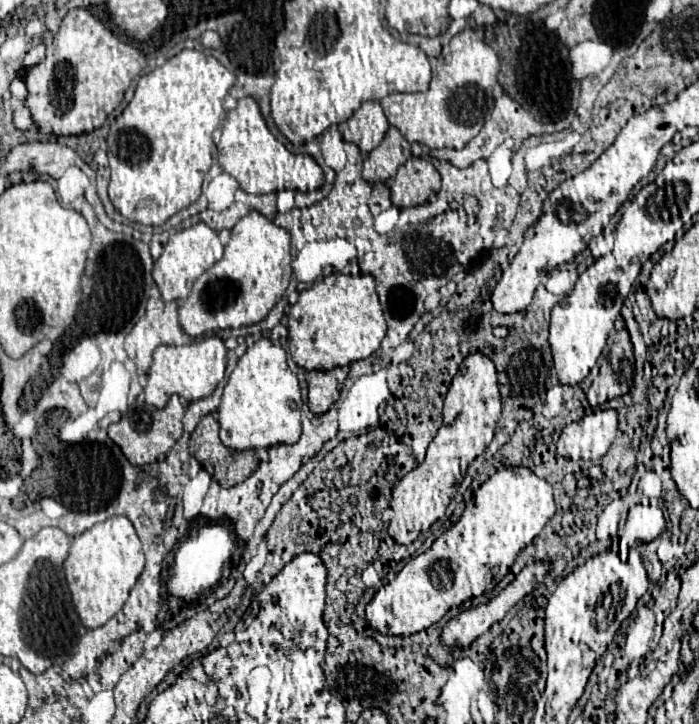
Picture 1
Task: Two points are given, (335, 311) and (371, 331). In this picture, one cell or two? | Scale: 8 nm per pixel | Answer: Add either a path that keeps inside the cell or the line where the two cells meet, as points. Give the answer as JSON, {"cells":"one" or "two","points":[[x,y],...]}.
{"cells":"one","points":[[349,325]]}

